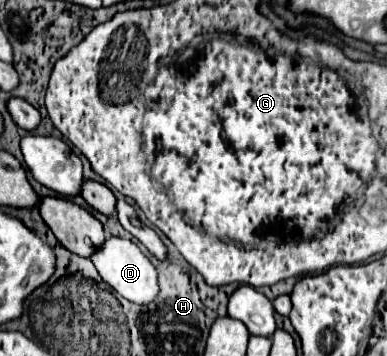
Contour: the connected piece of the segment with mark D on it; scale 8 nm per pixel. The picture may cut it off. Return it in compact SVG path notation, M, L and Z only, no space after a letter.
M105 238L105 242L89 256L91 262L95 264L99 276L115 290L119 292L125 300L135 302L135 304L147 304L151 302L157 294L159 294L159 286L157 286L157 272L153 268L153 264L149 262L149 258L139 250L137 244L133 244L131 240L125 238Z

